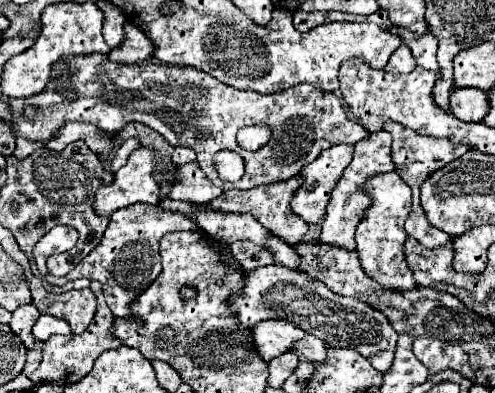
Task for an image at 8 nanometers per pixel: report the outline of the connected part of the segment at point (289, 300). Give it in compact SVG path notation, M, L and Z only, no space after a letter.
M264 265L264 267L256 267L252 271L244 273L244 287L240 291L232 293L230 299L226 301L228 307L234 311L236 319L244 327L254 327L266 319L284 319L284 321L290 321L292 325L304 329L306 333L316 335L328 347L350 347L350 349L360 351L362 355L366 355L366 359L370 359L370 363L378 371L386 371L392 365L398 335L396 335L394 327L390 325L390 321L380 311L372 309L366 303L360 303L354 297L334 295L324 283L278 283L282 279L286 279L286 267L282 267L282 265Z

